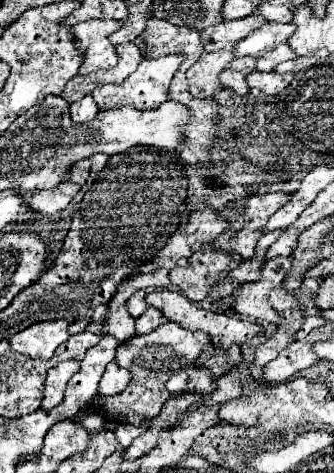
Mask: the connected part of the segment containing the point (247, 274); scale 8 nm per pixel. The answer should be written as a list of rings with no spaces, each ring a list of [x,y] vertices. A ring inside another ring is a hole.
[[[252,257],[248,261],[242,261],[232,273],[228,273],[232,279],[238,279],[240,283],[248,283],[248,281],[256,281],[260,279],[260,271],[264,267],[264,257]]]

